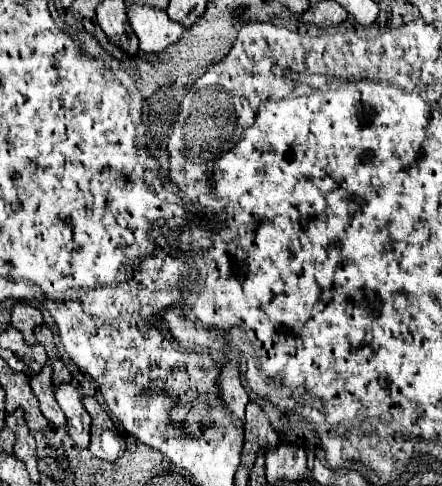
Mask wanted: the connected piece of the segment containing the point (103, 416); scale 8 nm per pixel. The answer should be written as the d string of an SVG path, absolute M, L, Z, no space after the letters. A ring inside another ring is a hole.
M82 397L82 405L92 417L92 441L88 449L98 459L116 461L124 451L124 437L94 397Z

